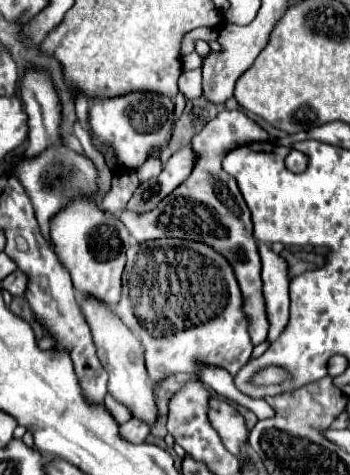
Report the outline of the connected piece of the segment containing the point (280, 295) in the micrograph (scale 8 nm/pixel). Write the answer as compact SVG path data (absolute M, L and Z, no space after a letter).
M259 244L259 256L263 262L263 298L269 318L267 342L275 342L289 322L289 274L287 262L271 252L267 244Z

